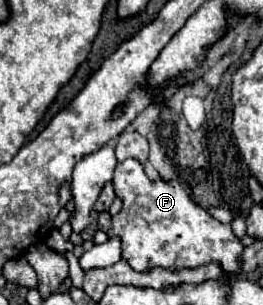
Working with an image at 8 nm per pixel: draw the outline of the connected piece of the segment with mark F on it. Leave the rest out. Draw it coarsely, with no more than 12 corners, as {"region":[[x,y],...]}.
{"region":[[117,163],[109,239],[139,273],[217,263],[245,245],[175,179]]}

